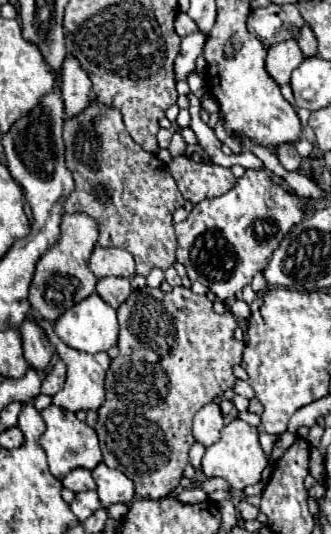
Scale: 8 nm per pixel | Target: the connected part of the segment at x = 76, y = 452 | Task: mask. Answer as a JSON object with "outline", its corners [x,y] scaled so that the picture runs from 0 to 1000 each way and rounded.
{"outline":[[[151,757],[121,775],[127,775],[133,790],[139,790],[139,805],[115,820],[115,831],[127,835],[127,843],[145,854],[151,884],[157,884],[163,895],[187,899],[187,891],[218,884],[224,876],[278,880],[290,869],[308,865],[308,846],[302,846],[302,831],[296,831],[290,809],[260,790],[242,790],[224,779],[224,772],[199,772],[193,764],[175,764],[169,757]]]}

